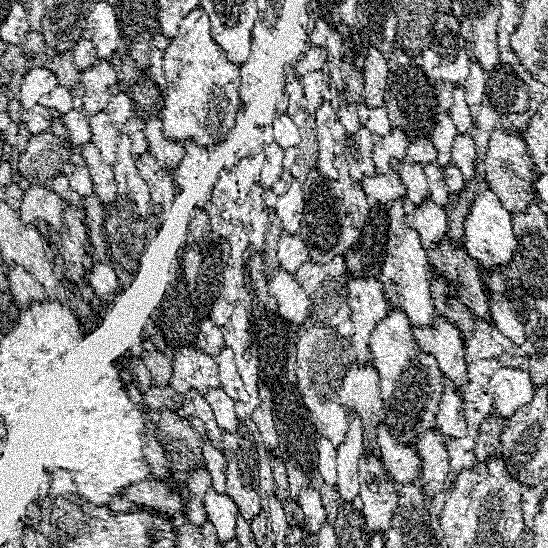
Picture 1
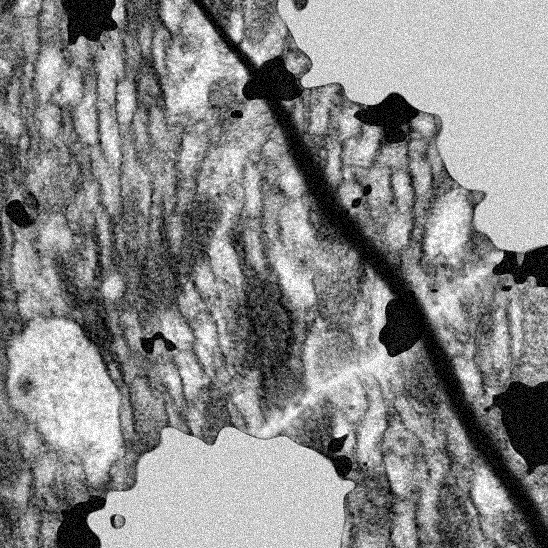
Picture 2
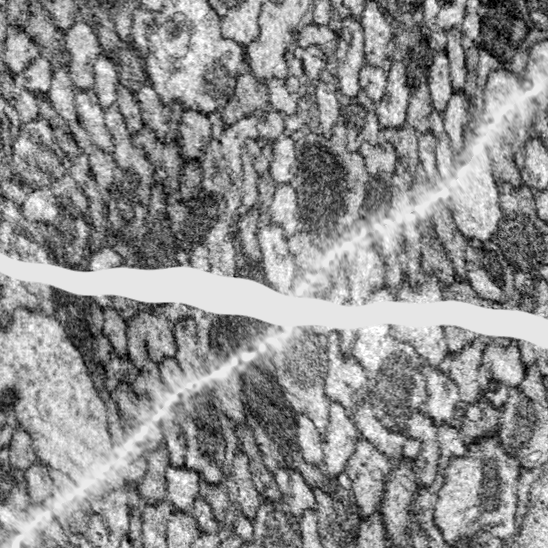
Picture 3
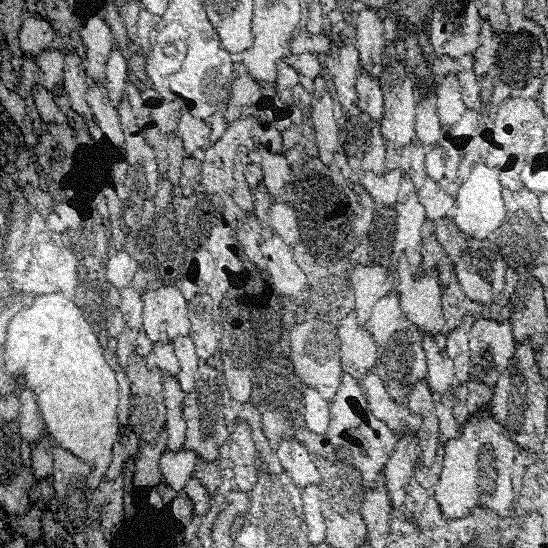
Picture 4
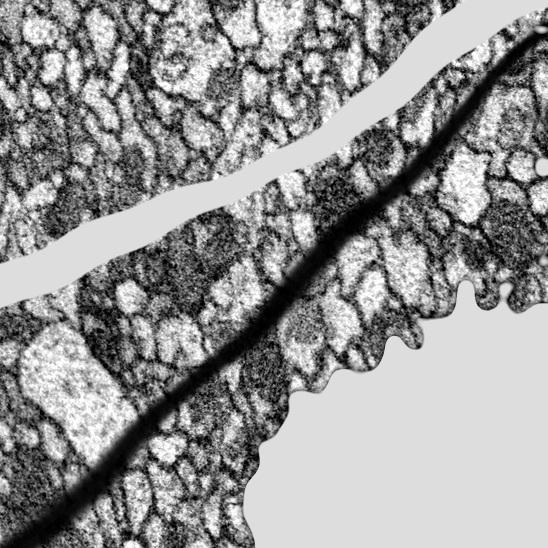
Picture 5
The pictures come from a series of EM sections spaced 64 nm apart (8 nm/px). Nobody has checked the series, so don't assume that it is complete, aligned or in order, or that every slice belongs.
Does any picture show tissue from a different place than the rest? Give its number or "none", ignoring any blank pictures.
none

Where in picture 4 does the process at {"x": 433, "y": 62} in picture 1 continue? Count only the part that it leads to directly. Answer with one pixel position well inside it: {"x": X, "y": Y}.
{"x": 455, "y": 32}

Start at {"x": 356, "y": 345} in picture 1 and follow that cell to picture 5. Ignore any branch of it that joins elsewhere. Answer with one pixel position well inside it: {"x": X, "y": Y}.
{"x": 355, "y": 252}

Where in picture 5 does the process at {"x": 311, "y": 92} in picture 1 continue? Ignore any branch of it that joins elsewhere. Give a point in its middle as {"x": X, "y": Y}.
{"x": 314, "y": 65}

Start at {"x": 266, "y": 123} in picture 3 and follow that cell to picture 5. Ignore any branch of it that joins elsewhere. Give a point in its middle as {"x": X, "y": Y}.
{"x": 276, "y": 126}

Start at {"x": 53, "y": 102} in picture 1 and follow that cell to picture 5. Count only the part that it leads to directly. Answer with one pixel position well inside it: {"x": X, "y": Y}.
{"x": 52, "y": 63}

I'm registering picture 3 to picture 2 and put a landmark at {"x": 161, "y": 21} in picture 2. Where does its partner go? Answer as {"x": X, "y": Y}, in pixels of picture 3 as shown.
{"x": 143, "y": 10}

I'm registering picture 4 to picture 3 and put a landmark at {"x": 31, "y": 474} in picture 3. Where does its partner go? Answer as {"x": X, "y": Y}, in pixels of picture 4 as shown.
{"x": 39, "y": 460}

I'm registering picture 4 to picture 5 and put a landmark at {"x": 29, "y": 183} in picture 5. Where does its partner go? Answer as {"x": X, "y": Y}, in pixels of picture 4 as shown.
{"x": 49, "y": 201}

